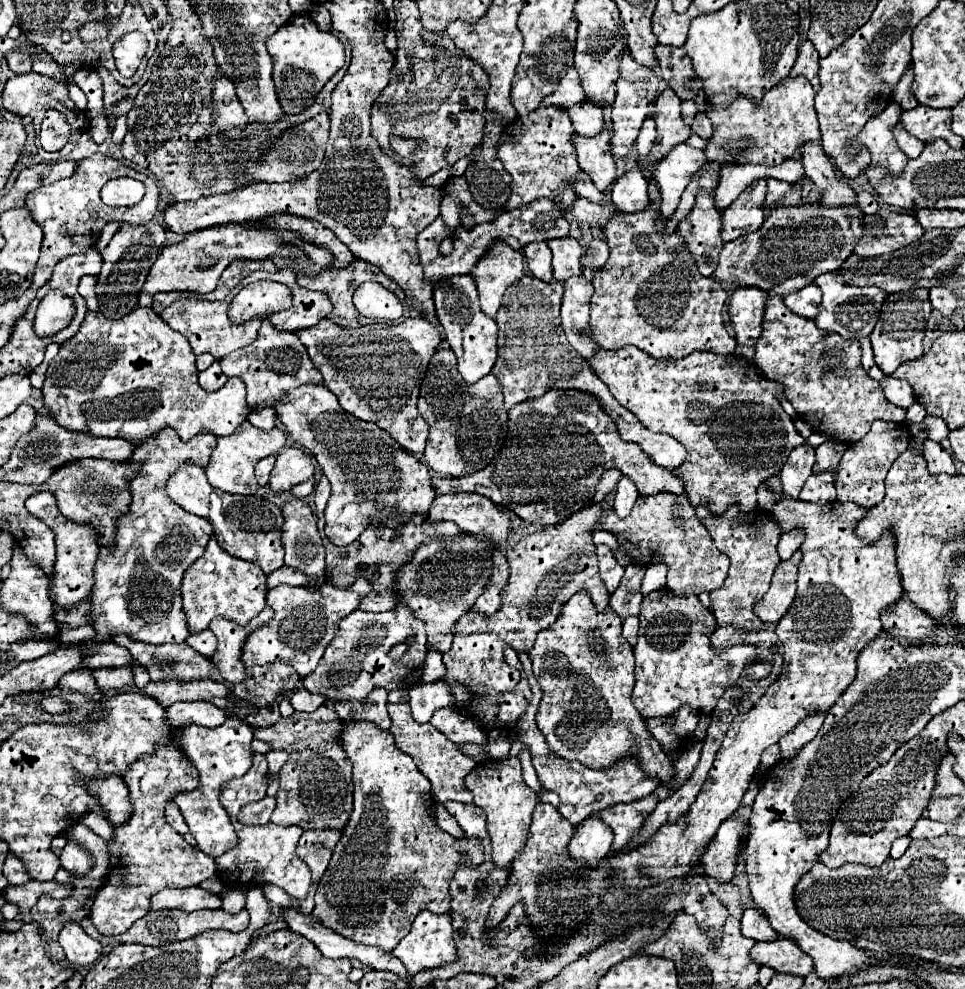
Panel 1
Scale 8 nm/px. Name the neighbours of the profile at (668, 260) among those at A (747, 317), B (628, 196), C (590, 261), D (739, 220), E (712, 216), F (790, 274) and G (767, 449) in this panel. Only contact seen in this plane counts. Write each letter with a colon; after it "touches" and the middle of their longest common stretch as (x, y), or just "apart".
A: touches (736, 344)
B: touches (648, 193)
C: touches (606, 260)
D: apart
E: touches (692, 255)
F: touches (717, 280)
G: touches (665, 360)

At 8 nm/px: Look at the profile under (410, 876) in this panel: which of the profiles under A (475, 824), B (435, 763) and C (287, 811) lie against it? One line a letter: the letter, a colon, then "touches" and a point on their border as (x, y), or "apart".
A: touches (473, 838)
B: touches (414, 764)
C: touches (351, 773)

